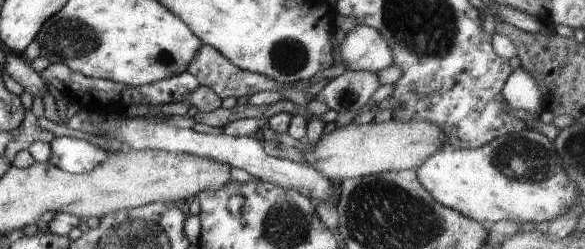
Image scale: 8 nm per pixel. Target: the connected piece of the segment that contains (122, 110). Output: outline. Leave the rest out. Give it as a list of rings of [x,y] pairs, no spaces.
[[[64,62],[51,63],[43,72],[39,72],[42,78],[51,79],[56,77],[64,83],[69,100],[78,104],[81,108],[100,116],[113,117],[115,115],[139,115],[144,111],[159,109],[168,103],[178,103],[185,101],[189,95],[199,88],[199,81],[188,71],[180,75],[172,76],[167,80],[143,86],[129,86],[107,80],[104,78],[93,78],[85,76],[83,73],[72,71]]]

